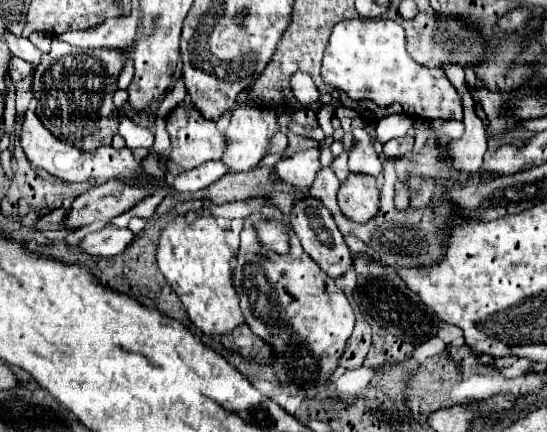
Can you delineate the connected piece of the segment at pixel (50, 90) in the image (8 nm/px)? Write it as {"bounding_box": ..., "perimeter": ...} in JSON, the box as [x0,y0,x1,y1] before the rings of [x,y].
{"bounding_box":[33,37,123,151],"perimeter":[[[53,37],[51,53],[41,59],[33,75],[35,113],[57,139],[83,151],[111,145],[111,139],[117,133],[117,107],[113,105],[113,93],[117,89],[121,67],[123,59],[119,51],[81,49]]]}

